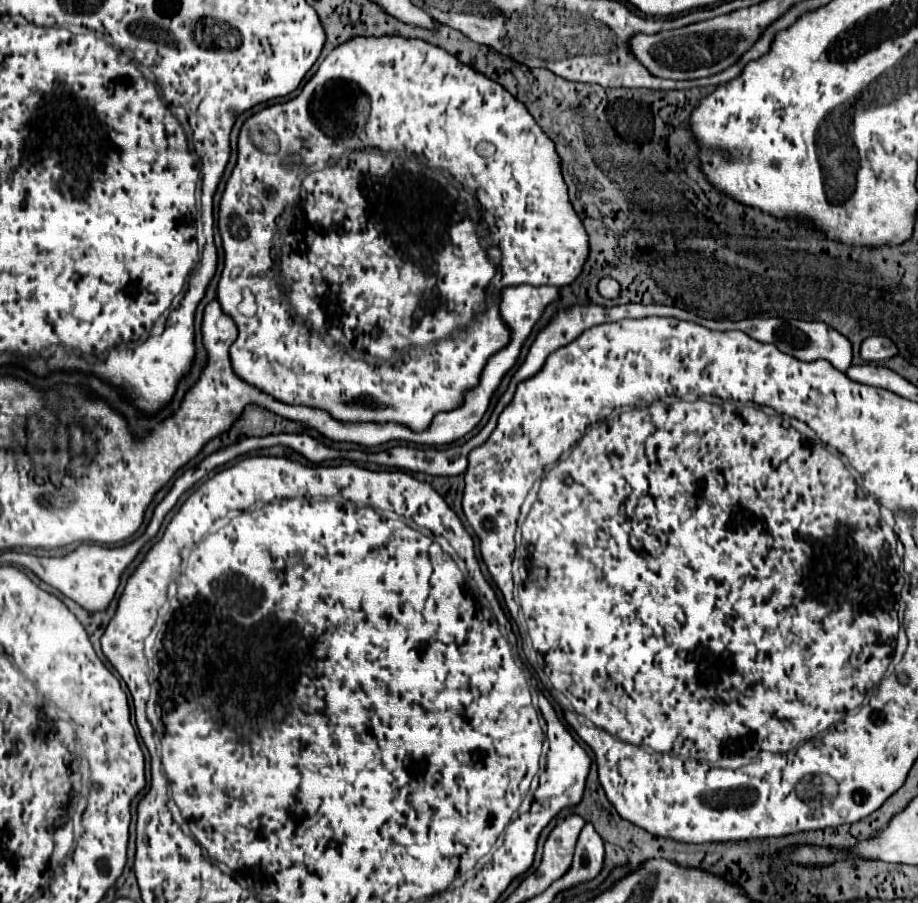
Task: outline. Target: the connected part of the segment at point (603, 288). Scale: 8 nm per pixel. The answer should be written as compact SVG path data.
M601 278L599 284L597 284L597 290L601 296L605 298L617 298L619 296L619 282L613 280L613 278Z

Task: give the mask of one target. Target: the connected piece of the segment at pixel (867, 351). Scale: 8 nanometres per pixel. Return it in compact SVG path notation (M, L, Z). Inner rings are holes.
M871 336L871 338L867 338L867 340L861 342L859 354L867 362L879 362L879 360L887 360L887 358L895 356L897 348L885 336Z

